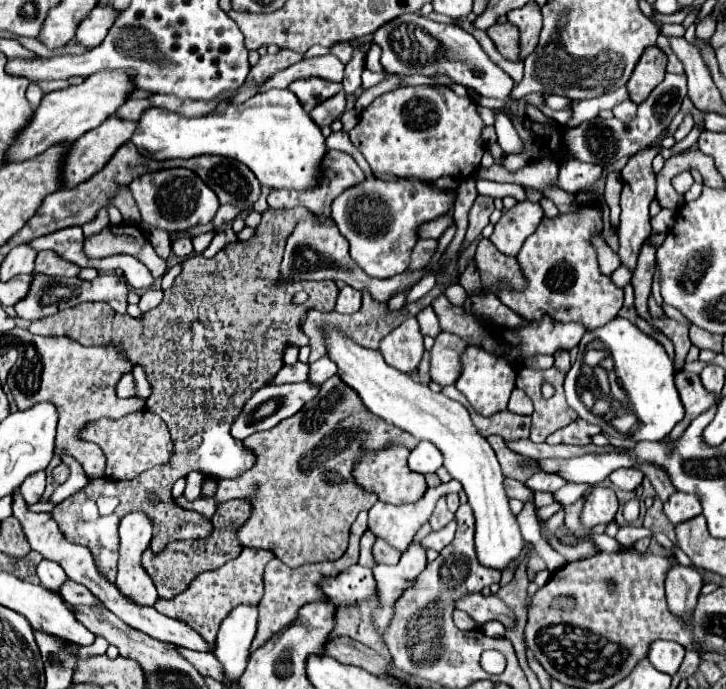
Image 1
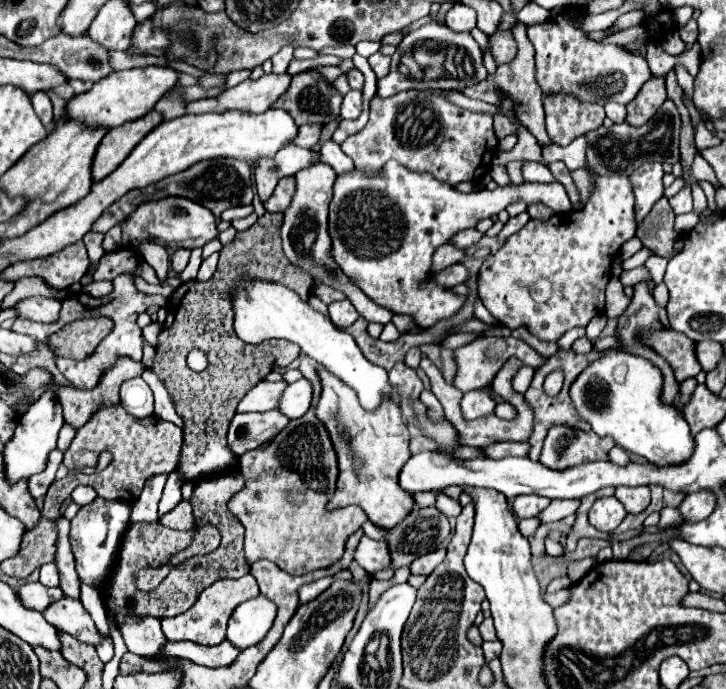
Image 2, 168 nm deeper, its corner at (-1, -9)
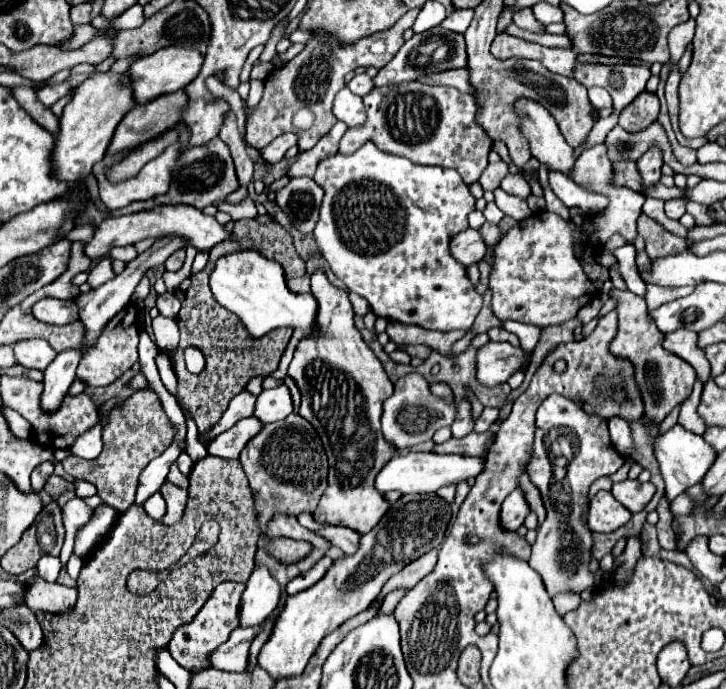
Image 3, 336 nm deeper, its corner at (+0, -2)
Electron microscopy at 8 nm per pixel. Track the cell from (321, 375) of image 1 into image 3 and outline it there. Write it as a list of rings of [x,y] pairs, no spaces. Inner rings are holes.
[[[282,383],[282,385],[278,385],[274,389],[266,389],[258,395],[254,415],[260,417],[260,421],[264,421],[264,423],[272,423],[272,421],[286,419],[292,411],[294,409],[292,409],[290,389]]]

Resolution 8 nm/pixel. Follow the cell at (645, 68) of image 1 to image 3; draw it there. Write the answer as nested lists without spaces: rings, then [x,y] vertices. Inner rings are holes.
[[[642,91],[628,107],[622,109],[618,117],[618,125],[628,131],[640,131],[648,127],[652,121],[656,121],[658,111],[660,111],[660,101],[656,93]]]

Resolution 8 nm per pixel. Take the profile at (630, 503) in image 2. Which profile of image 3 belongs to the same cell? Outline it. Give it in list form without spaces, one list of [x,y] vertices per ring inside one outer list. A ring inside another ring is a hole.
[[[626,479],[620,483],[614,483],[612,487],[612,495],[630,511],[630,513],[638,513],[642,511],[648,501],[652,499],[656,487],[652,483],[640,483],[634,479]]]

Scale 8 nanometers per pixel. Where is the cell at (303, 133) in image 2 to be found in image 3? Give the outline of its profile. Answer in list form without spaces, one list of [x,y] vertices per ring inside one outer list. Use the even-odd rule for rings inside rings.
[[[286,133],[286,135],[280,135],[278,139],[274,139],[268,147],[264,147],[262,149],[262,155],[264,155],[264,159],[268,161],[268,163],[278,163],[284,155],[286,155],[286,151],[292,147],[292,145],[296,145],[296,133]]]

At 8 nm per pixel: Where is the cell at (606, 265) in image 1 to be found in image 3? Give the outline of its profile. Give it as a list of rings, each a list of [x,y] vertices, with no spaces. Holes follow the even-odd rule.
[[[610,289],[608,297],[616,299],[616,311],[618,311],[618,333],[610,345],[612,353],[620,357],[628,357],[636,367],[636,381],[642,389],[646,415],[660,423],[678,403],[688,399],[692,393],[692,385],[696,381],[696,373],[692,365],[688,365],[684,359],[676,357],[674,353],[664,349],[664,333],[656,327],[656,323],[650,319],[648,311],[644,309],[644,297],[638,297],[630,291],[618,291]]]

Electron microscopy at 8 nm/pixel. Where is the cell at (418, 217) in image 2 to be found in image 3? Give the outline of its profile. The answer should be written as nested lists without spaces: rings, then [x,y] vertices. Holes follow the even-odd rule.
[[[368,141],[352,155],[336,153],[320,161],[314,181],[324,189],[314,239],[332,273],[350,291],[360,293],[376,315],[392,321],[438,331],[470,329],[482,307],[482,297],[466,277],[466,267],[450,255],[448,243],[456,233],[468,229],[468,215],[476,209],[476,199],[456,171],[416,165],[404,157],[384,153]]]

